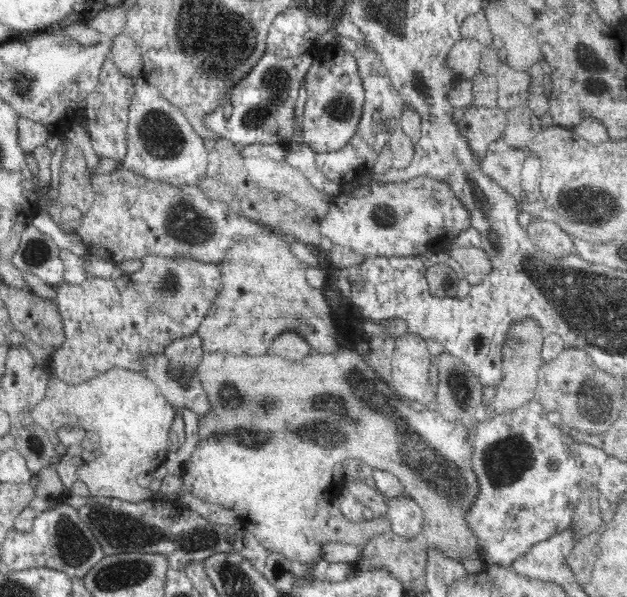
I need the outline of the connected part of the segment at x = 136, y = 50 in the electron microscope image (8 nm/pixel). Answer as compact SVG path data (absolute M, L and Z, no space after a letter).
M121 33L113 36L113 41L115 43L113 43L109 57L113 57L113 62L119 71L135 79L143 77L143 53L136 40Z

